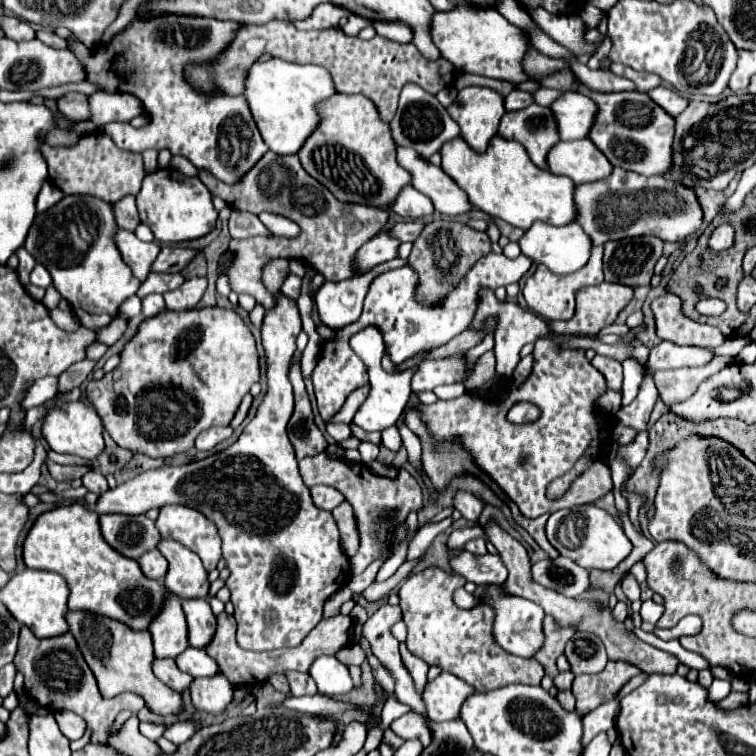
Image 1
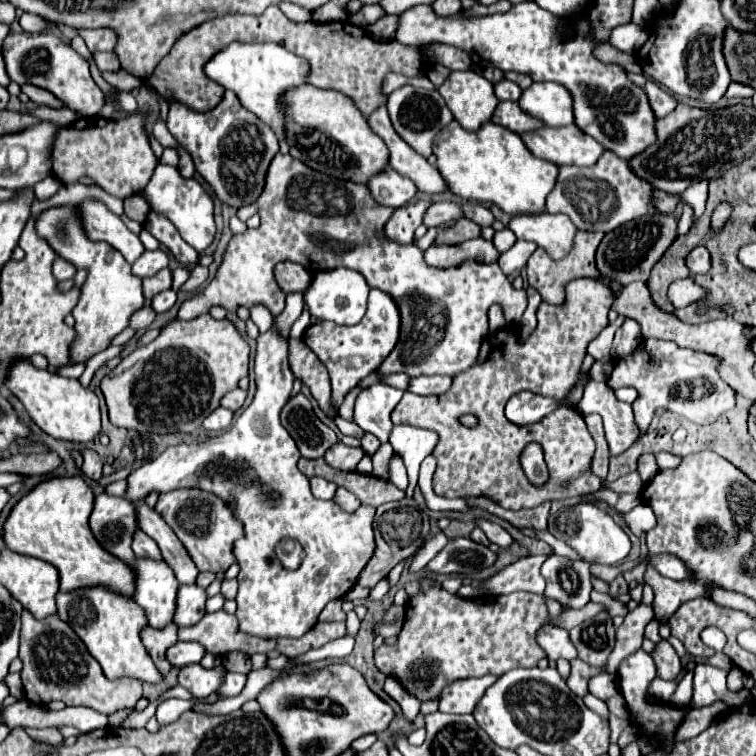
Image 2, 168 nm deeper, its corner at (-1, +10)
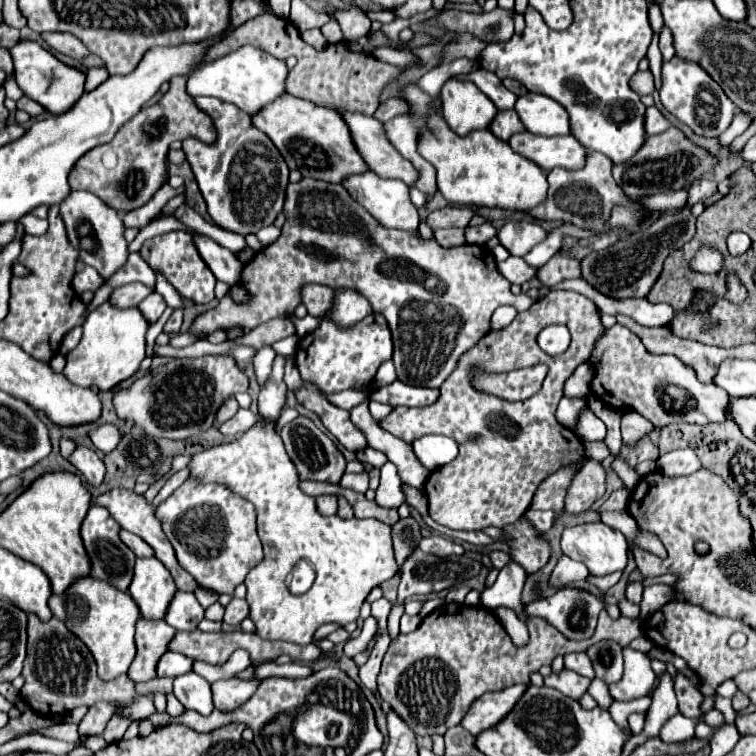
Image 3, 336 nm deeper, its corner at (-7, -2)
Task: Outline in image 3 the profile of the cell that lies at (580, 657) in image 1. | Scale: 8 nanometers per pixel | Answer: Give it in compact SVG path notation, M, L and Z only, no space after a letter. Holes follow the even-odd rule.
M603 640L587 648L587 656L593 662L595 678L611 684L617 682L623 674L623 646L611 640Z

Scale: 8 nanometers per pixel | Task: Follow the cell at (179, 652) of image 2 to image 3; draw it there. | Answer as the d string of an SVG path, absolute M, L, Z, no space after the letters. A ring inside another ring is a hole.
M165 652L157 664L157 676L173 676L187 674L193 670L193 660L187 656L179 656L177 652Z

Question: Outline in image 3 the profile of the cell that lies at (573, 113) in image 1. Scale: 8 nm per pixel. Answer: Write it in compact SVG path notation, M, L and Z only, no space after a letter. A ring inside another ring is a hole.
M527 92L519 96L515 110L521 122L525 124L527 132L541 136L561 136L571 132L567 110L549 96Z

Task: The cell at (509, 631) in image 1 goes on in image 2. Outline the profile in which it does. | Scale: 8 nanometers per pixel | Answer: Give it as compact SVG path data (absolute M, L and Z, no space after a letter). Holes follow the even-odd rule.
M545 628L545 632L537 636L537 642L541 644L541 648L547 652L547 658L551 660L577 658L577 650L569 638L569 632L563 628Z

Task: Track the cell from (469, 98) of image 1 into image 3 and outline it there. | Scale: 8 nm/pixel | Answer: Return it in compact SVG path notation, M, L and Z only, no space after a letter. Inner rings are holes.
M447 80L441 88L441 114L451 130L459 136L467 136L473 130L489 128L495 112L499 112L493 100L483 94L471 82Z

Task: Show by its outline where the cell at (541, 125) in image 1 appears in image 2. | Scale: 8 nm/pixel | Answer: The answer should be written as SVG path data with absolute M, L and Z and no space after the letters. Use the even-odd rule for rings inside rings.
M499 102L493 116L491 116L491 122L493 124L499 124L515 134L519 132L529 132L529 130L535 130L543 124L539 124L539 120L535 120L533 116L525 114L517 102Z

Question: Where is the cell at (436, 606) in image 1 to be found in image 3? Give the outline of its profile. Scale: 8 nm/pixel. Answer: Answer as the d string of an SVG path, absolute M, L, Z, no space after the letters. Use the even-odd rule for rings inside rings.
M441 608L431 614L431 618L423 618L417 630L409 634L399 634L399 638L389 646L381 672L377 678L379 684L379 696L395 708L395 712L413 728L417 736L431 736L431 734L445 734L451 726L457 726L461 718L465 716L467 708L475 698L479 698L485 692L491 690L501 690L513 684L531 684L531 674L539 672L541 666L551 666L555 656L567 654L567 652L583 652L591 644L599 640L615 640L621 646L629 646L631 640L643 634L643 622L641 620L631 620L625 616L619 616L617 620L609 618L605 610L599 614L599 622L595 628L595 636L591 640L567 640L557 628L551 628L547 620L541 618L527 618L527 628L529 628L529 642L525 646L515 646L511 642L511 636L505 632L503 624L485 608L469 608L471 614L465 614L463 608Z

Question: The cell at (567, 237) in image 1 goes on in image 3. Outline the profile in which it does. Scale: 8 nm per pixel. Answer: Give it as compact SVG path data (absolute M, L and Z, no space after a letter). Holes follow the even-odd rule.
M509 220L497 236L499 242L511 252L511 256L525 256L535 244L541 244L549 236L549 232L541 224L533 224L527 220Z

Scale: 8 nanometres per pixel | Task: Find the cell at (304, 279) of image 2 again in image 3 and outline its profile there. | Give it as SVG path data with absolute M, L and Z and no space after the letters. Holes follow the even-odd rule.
M305 284L301 292L301 302L305 304L311 316L325 314L331 308L331 300L333 300L333 290L323 284Z

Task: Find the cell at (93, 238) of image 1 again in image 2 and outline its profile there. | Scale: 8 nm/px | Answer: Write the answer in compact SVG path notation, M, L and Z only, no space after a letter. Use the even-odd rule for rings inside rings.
M73 204L41 212L37 218L37 234L43 240L49 240L49 246L53 246L61 258L75 264L75 268L89 270L81 288L81 300L73 310L77 336L69 348L69 364L87 362L97 352L109 348L113 338L129 326L131 316L143 308L145 298L141 292L141 278L131 274L131 264L125 264L125 258L119 252L113 252L107 244L91 244L91 240L85 240Z

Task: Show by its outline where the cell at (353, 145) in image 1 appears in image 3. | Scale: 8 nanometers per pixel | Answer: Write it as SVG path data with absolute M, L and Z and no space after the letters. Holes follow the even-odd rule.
M285 94L255 116L251 116L251 120L273 140L273 144L283 154L287 166L291 170L299 170L303 178L339 184L347 180L347 176L363 174L369 170L351 140L351 132L347 130L343 116L337 110L323 108L311 100Z

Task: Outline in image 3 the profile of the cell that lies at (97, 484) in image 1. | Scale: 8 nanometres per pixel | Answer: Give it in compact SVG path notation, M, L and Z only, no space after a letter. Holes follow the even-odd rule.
M79 446L73 456L69 458L69 462L87 478L87 482L91 486L101 486L105 480L105 464L103 460L97 456L97 452Z

